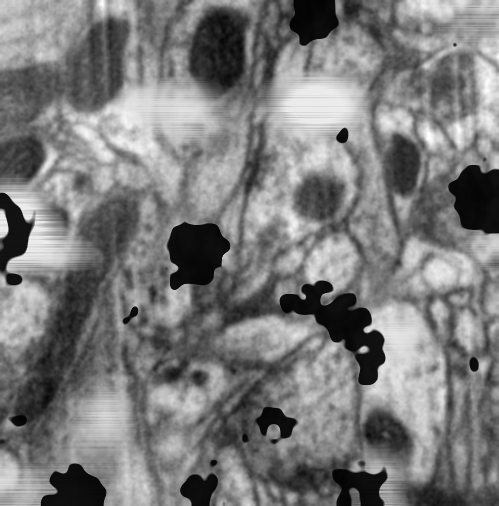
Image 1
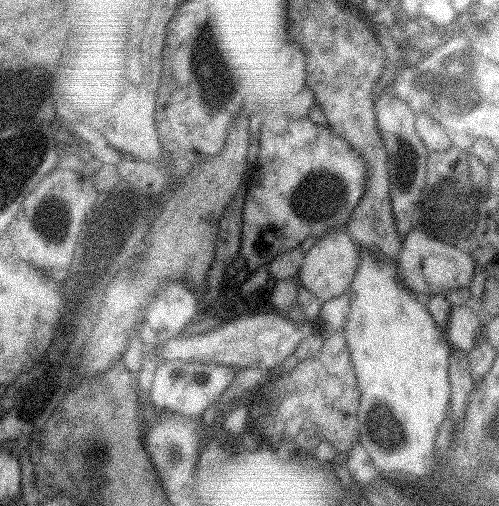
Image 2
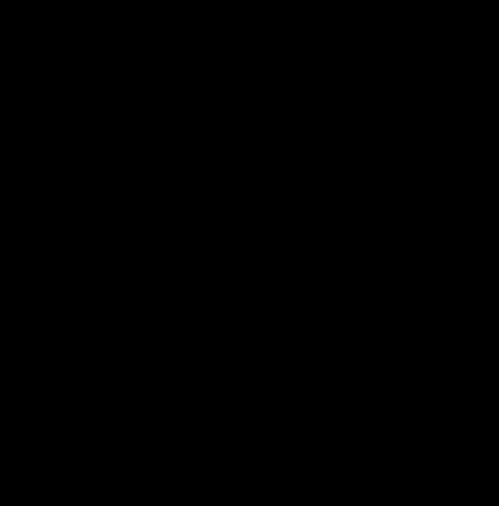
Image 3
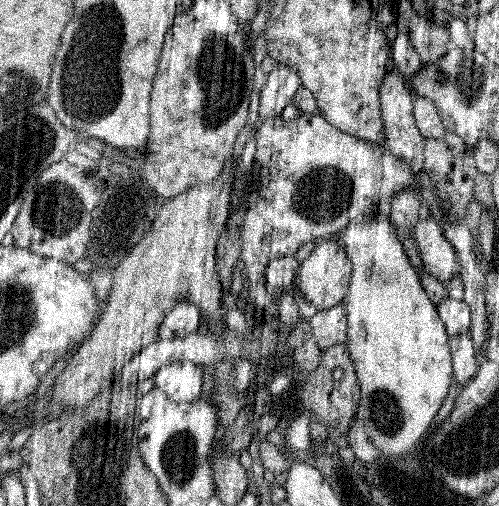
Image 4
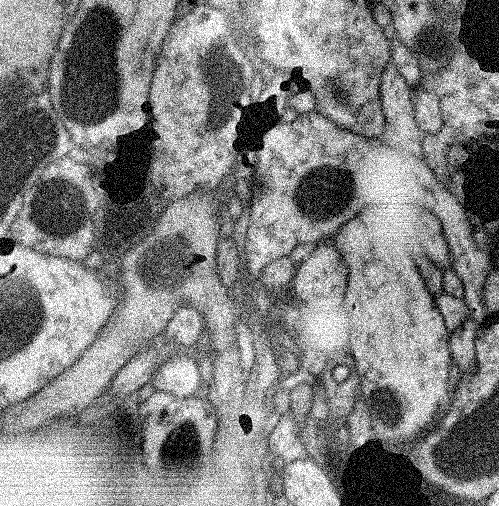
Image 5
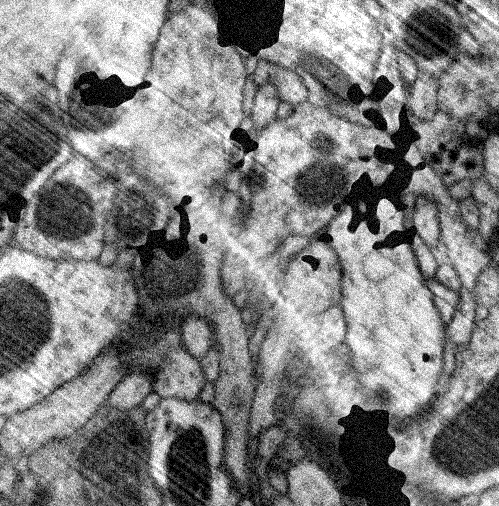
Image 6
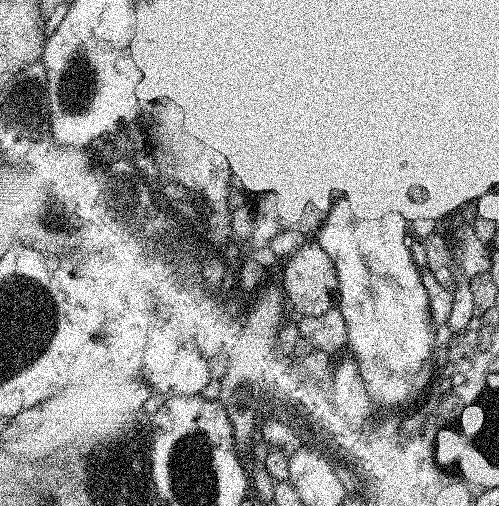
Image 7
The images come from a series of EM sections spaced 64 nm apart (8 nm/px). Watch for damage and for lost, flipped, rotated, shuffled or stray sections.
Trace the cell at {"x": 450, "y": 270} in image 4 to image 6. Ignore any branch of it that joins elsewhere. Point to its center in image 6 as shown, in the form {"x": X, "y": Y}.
{"x": 424, "y": 214}

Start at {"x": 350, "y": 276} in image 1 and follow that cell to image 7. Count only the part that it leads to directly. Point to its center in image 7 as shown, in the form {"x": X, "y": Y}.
{"x": 310, "y": 277}

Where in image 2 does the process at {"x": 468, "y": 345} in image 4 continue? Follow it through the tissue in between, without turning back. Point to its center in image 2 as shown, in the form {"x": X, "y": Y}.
{"x": 461, "y": 387}

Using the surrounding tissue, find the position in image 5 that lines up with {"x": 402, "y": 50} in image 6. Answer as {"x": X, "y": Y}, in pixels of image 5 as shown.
{"x": 407, "y": 57}

